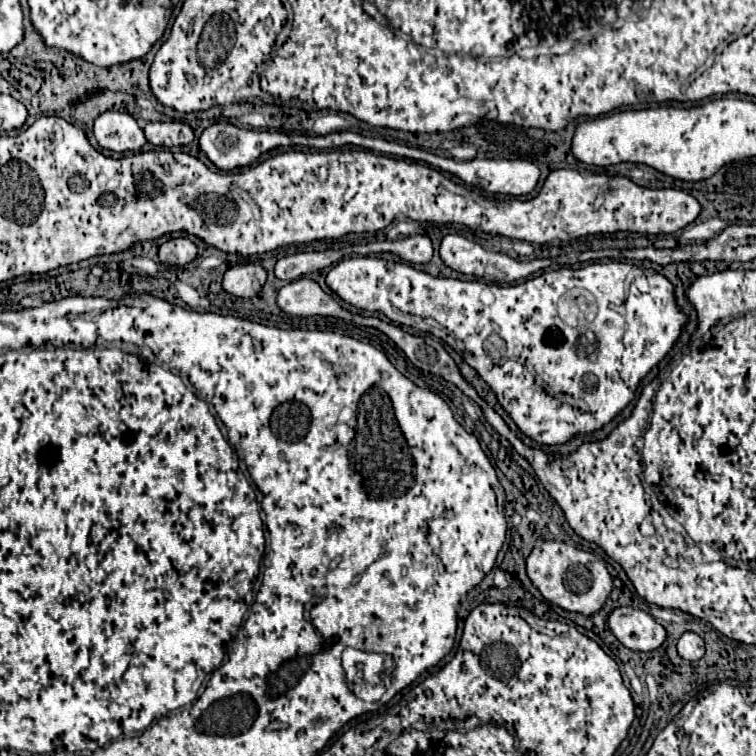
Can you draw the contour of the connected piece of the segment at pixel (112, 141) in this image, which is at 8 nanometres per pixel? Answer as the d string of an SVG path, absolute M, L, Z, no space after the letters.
M103 112L93 126L95 138L101 148L113 152L139 152L147 142L143 128L129 112Z

